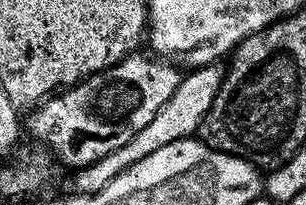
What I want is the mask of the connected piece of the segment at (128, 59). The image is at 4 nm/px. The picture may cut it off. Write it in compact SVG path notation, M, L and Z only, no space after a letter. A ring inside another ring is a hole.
M128 55L122 61L116 62L108 69L101 69L91 77L84 77L76 85L69 86L49 97L41 105L29 110L24 117L24 129L31 133L37 144L47 148L54 154L59 162L73 167L92 165L101 160L110 152L124 147L133 136L147 127L152 122L156 111L172 99L172 91L183 79L183 74L178 73L177 64L166 59L138 57Z

